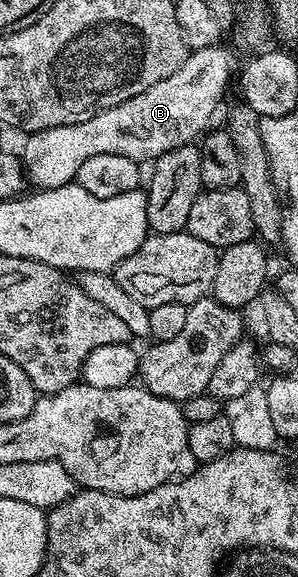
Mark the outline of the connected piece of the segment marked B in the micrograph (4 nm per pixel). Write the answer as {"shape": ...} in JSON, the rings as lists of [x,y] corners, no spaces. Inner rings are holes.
{"shape":[[[224,46],[194,49],[186,58],[183,65],[169,78],[161,78],[161,82],[153,82],[149,90],[141,90],[128,100],[122,100],[117,106],[101,110],[93,118],[85,122],[77,122],[73,126],[53,126],[49,130],[32,132],[26,137],[21,151],[23,169],[27,172],[28,181],[36,189],[56,188],[72,183],[81,170],[81,165],[96,154],[121,154],[121,158],[133,158],[140,162],[153,162],[161,154],[173,150],[177,146],[195,144],[212,127],[211,119],[227,92],[227,83],[232,83],[231,63],[235,56]]]}

